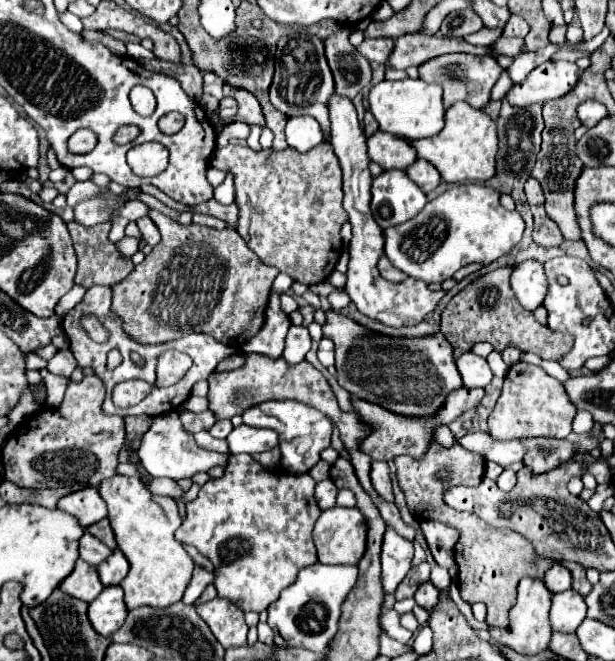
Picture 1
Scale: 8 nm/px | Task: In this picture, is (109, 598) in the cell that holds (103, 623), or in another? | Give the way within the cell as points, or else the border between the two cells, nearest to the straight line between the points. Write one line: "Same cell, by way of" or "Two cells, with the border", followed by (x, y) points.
Same cell, by way of (99, 621)

